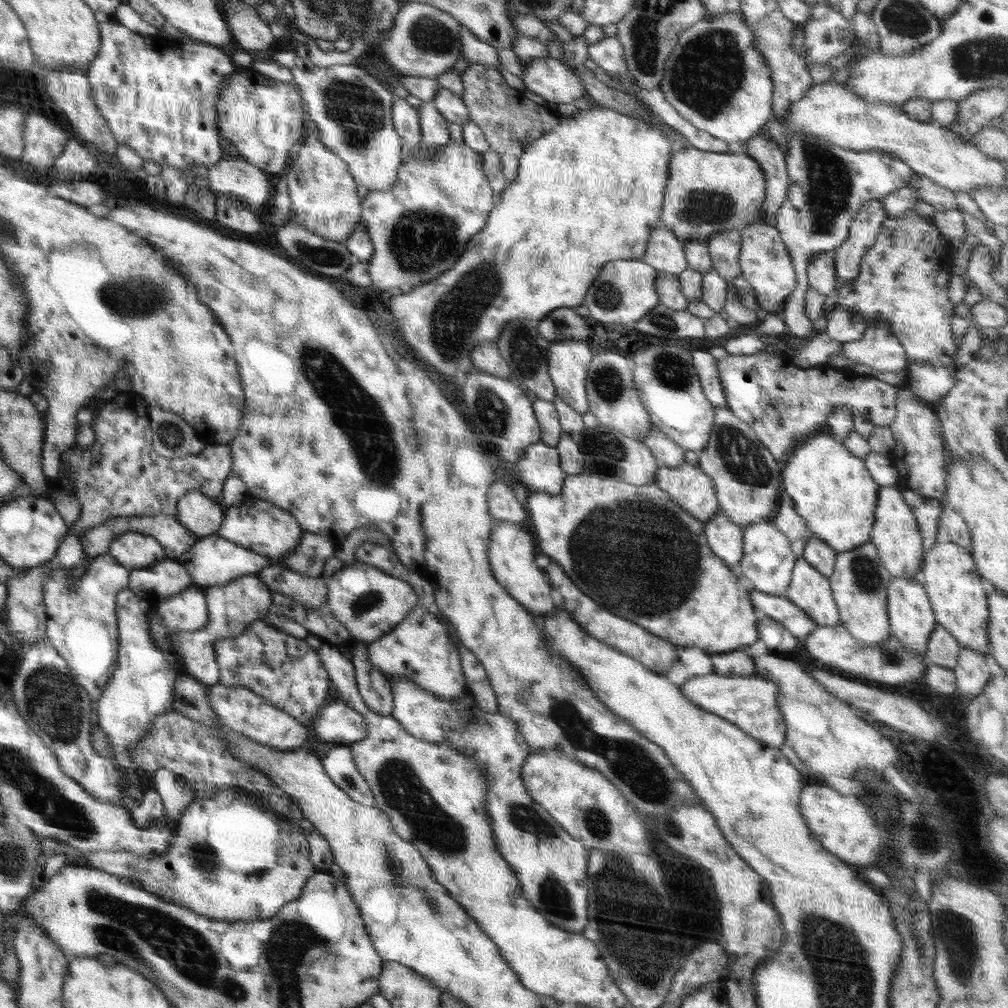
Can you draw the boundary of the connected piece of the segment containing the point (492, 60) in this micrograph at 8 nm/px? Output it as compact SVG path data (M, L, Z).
M464 26L460 27L458 41L461 44L461 55L468 62L482 64L486 68L501 72L502 65L499 62L497 48L480 40Z

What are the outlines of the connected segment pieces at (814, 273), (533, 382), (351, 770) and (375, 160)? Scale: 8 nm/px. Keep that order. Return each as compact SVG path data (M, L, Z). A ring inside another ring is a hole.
M826 251L813 256L807 264L809 286L825 296L832 295L836 284L835 253Z
M510 320L502 334L498 335L495 342L497 349L500 351L500 356L510 364L510 376L514 376L514 381L524 387L530 389L536 394L538 399L553 402L556 396L556 391L548 374L548 349L549 341L546 340L537 329L537 322L534 320Z
M338 746L332 750L320 750L321 763L332 782L350 798L363 805L375 806L375 798L368 783L358 772L350 748Z
M358 65L315 67L310 71L302 71L294 66L290 70L303 102L308 106L310 119L316 124L318 140L346 162L357 185L361 184L370 190L389 189L397 181L398 167L403 163L401 138L393 127L391 117L394 100L389 91L390 87Z

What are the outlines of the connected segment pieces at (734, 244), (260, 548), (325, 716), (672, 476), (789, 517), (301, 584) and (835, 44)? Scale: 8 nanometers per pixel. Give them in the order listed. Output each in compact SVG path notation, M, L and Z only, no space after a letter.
M734 229L715 234L705 242L713 262L713 268L728 282L741 276L739 267L741 240L741 230Z
M252 498L252 500L246 500L244 504L240 503L226 510L217 534L276 562L276 560L283 560L286 556L290 556L298 548L303 531L298 521L287 510L271 502Z
M342 700L324 705L309 728L313 736L336 742L358 742L368 732L365 718Z
M689 463L662 467L656 487L667 492L688 514L705 523L719 511L713 481L697 466Z
M784 492L778 500L778 512L772 522L782 534L788 538L792 553L800 558L804 554L808 539L813 537L812 531L808 528L806 521L795 509L794 501Z
M280 564L268 566L255 575L270 591L277 590L309 607L314 608L327 603L327 581L323 575L304 576Z
M816 2L809 12L808 20L801 23L808 60L826 65L839 54L853 50L855 30L846 17L826 2Z

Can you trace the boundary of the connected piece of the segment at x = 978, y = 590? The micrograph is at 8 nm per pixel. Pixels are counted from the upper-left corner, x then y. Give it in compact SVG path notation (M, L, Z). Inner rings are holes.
M935 542L923 558L919 579L932 605L937 624L943 626L961 646L988 656L991 652L987 633L989 610L984 577L977 571L970 551L949 542Z

